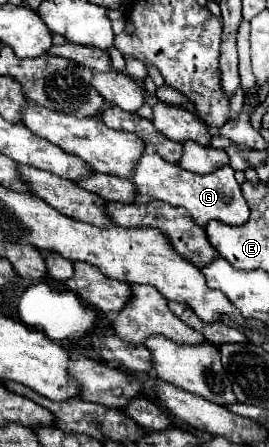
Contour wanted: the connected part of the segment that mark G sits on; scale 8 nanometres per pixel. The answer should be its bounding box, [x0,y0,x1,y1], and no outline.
[130,147,250,227]

